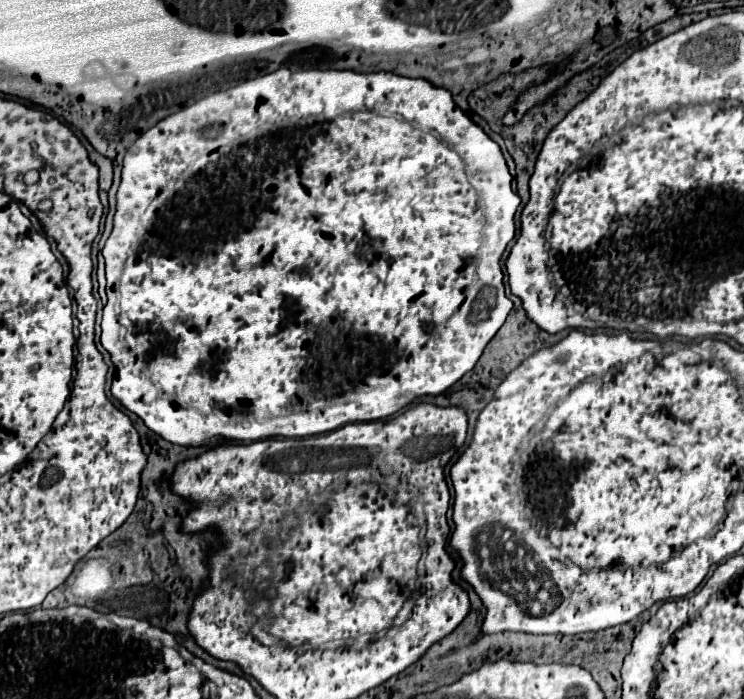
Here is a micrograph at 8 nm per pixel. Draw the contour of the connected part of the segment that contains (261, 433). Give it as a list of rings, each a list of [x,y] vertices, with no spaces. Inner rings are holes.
[[[280,68],[280,70],[272,72],[272,74],[258,76],[254,80],[248,80],[248,82],[240,84],[240,86],[234,86],[230,90],[210,94],[210,96],[202,98],[200,102],[196,102],[196,104],[192,104],[192,106],[188,106],[188,108],[184,108],[184,110],[180,110],[176,114],[166,116],[156,126],[146,130],[132,144],[132,148],[124,156],[122,182],[120,182],[118,194],[116,194],[114,228],[112,228],[110,238],[106,240],[106,244],[102,248],[102,256],[106,260],[106,278],[108,278],[108,286],[106,286],[108,302],[104,306],[100,342],[112,354],[112,362],[116,366],[116,374],[114,374],[114,382],[112,382],[112,396],[118,398],[130,412],[140,416],[144,420],[144,424],[152,432],[156,432],[164,440],[168,440],[172,444],[180,444],[180,446],[204,446],[214,438],[232,440],[232,442],[236,442],[236,440],[240,440],[240,442],[256,442],[256,440],[266,440],[268,436],[306,438],[306,436],[332,432],[332,430],[336,430],[336,428],[340,428],[344,424],[350,424],[350,422],[382,420],[382,418],[388,418],[388,416],[400,412],[402,408],[412,404],[416,398],[438,396],[438,394],[446,392],[452,384],[456,384],[466,372],[470,372],[476,366],[478,358],[482,356],[482,350],[494,338],[494,334],[504,324],[508,312],[512,310],[512,302],[504,294],[500,258],[502,258],[508,242],[516,234],[514,218],[516,218],[518,206],[520,206],[520,196],[518,196],[518,192],[512,190],[512,176],[510,176],[510,170],[506,166],[506,160],[502,156],[500,146],[494,140],[490,140],[488,134],[478,124],[474,124],[454,104],[454,100],[452,100],[448,90],[436,88],[428,80],[404,78],[404,76],[390,74],[390,72],[372,72],[372,74],[360,74],[360,72],[352,72],[352,70],[302,70],[302,72],[290,72],[288,68]],[[202,136],[206,138],[206,144],[200,142]],[[338,320],[342,320],[342,326],[344,326],[342,330],[338,326],[332,328],[332,324],[334,322],[338,324]],[[334,336],[336,338],[342,338],[342,336],[346,338],[344,346],[340,342],[340,348],[344,348],[344,350],[340,350],[340,352],[336,350],[334,352],[334,348],[336,348]]]

